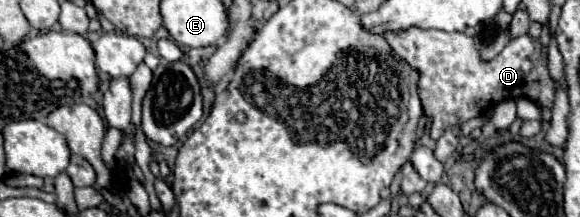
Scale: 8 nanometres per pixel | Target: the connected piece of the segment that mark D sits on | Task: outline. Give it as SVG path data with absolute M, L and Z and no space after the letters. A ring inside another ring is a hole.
M407 29L403 37L387 33L385 41L389 43L393 55L397 55L419 73L417 95L421 99L423 113L431 119L429 137L435 141L449 127L461 125L475 117L483 117L499 101L505 99L525 97L535 101L539 107L553 109L555 91L557 87L563 87L563 81L551 79L543 45L529 33L511 39L509 45L491 61L483 61L473 43L473 37L459 31L447 33L435 29Z

